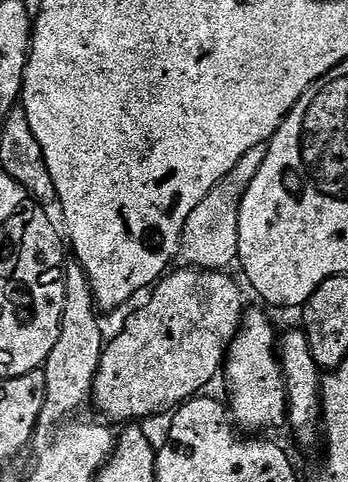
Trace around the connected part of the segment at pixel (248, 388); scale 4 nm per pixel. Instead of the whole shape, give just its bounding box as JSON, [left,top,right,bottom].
[222,310,286,433]

